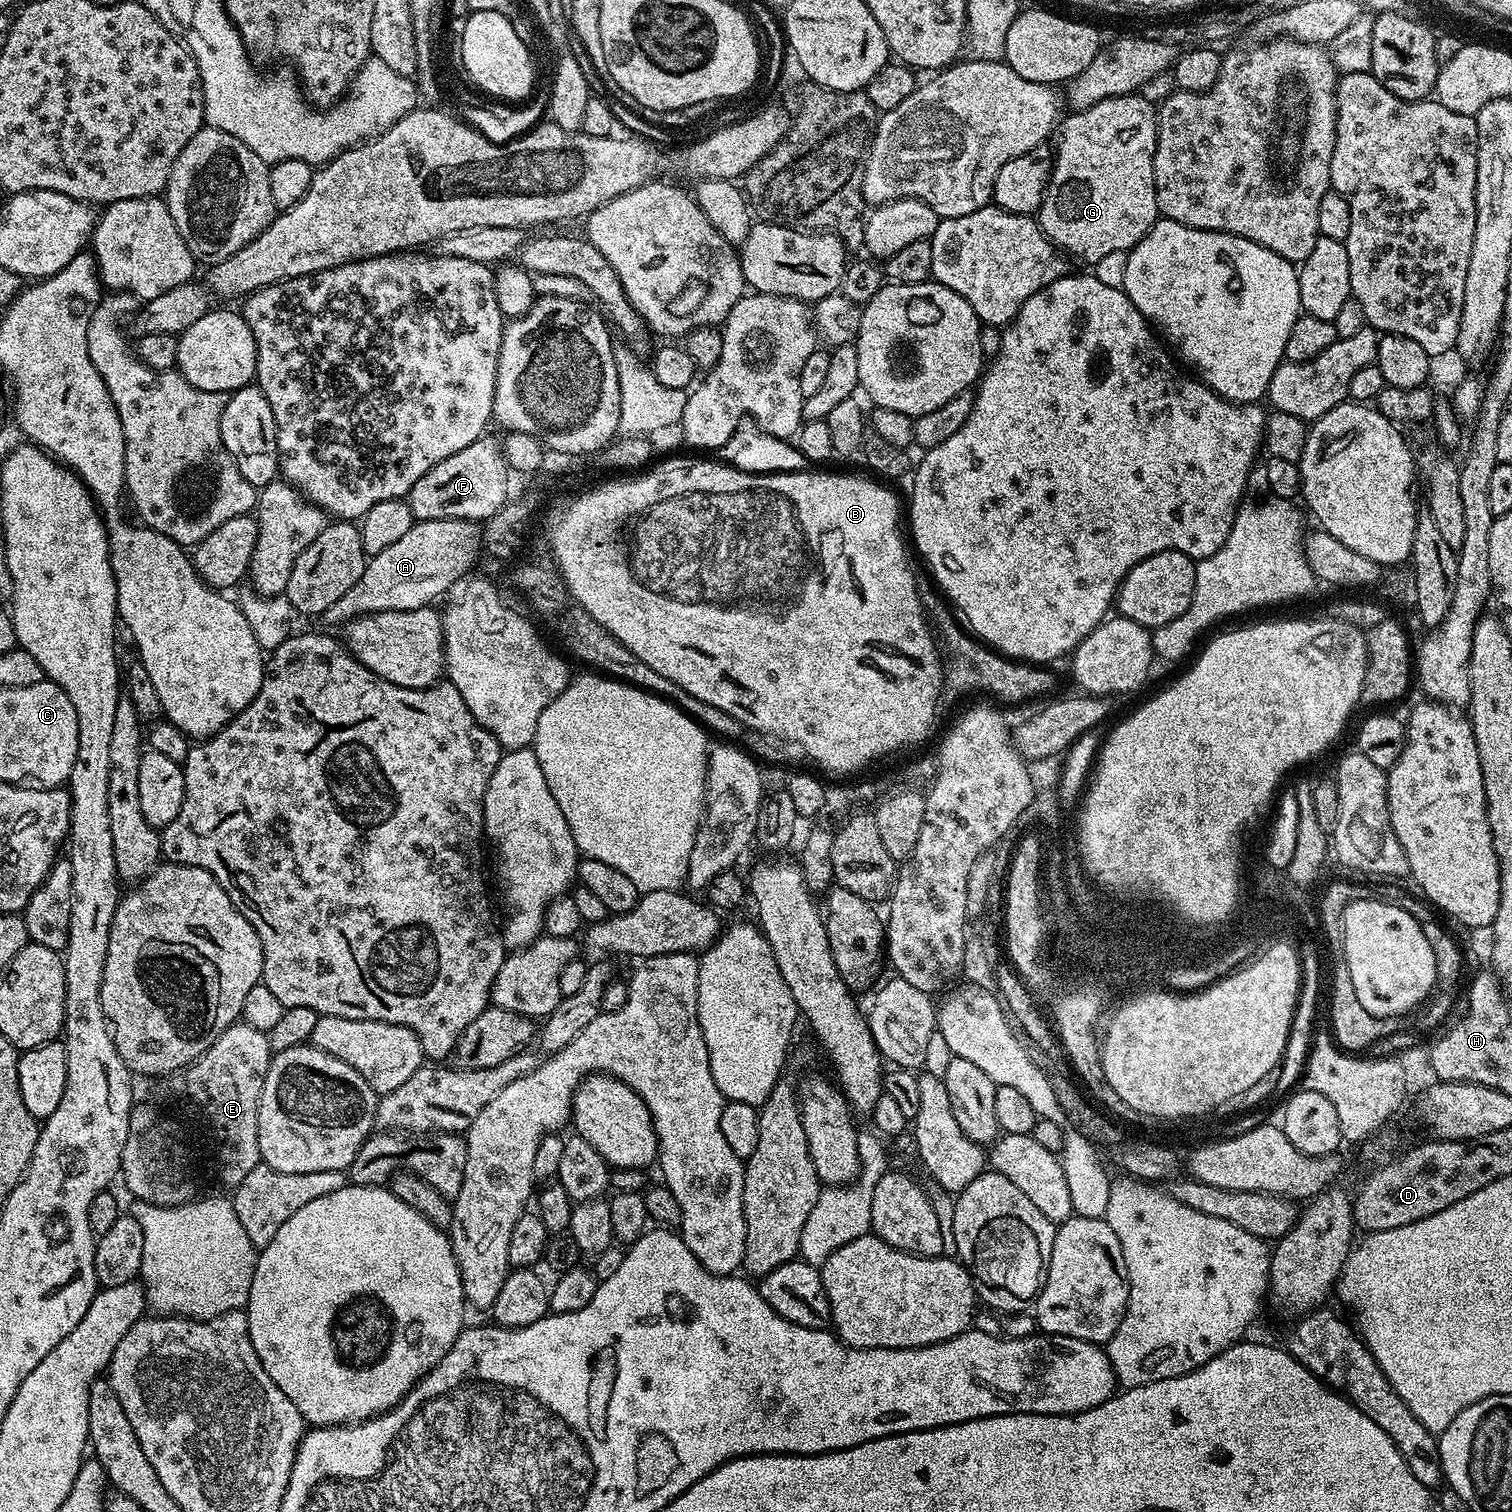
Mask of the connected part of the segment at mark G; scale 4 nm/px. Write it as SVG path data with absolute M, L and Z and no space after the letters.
M1115 96L1089 108L1072 110L1059 121L1054 132L1052 176L1038 213L1040 228L1069 257L1096 264L1115 252L1127 253L1158 219L1154 182L1157 109L1145 96Z

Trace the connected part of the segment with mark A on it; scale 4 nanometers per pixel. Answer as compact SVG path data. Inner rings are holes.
M417 520L412 523L410 530L398 538L398 542L386 546L378 554L374 554L365 563L362 578L334 602L322 614L322 620L328 624L340 624L355 619L356 616L366 616L371 612L385 612L386 610L414 610L427 608L451 584L459 585L469 575L468 571L476 564L476 559L482 556L481 525L474 520Z

